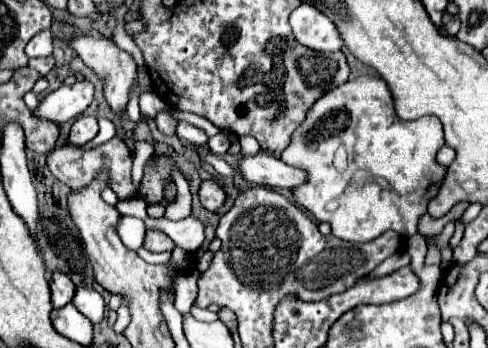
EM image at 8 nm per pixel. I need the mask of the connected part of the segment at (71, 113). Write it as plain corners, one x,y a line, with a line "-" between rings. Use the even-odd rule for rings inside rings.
85,80
73,86
61,86
55,92
47,94
33,110
33,114
39,120
65,124
77,118
91,104
91,100
93,100
93,84

